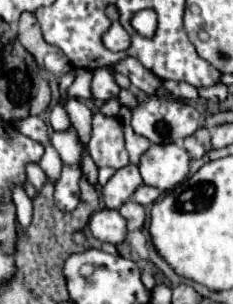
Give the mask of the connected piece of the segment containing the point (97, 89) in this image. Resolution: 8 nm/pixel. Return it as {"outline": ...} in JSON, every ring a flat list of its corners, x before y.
{"outline":[[96,69,92,79,92,97,98,101,108,101,112,97,118,97,120,87,116,85,112,73,108,69]]}

